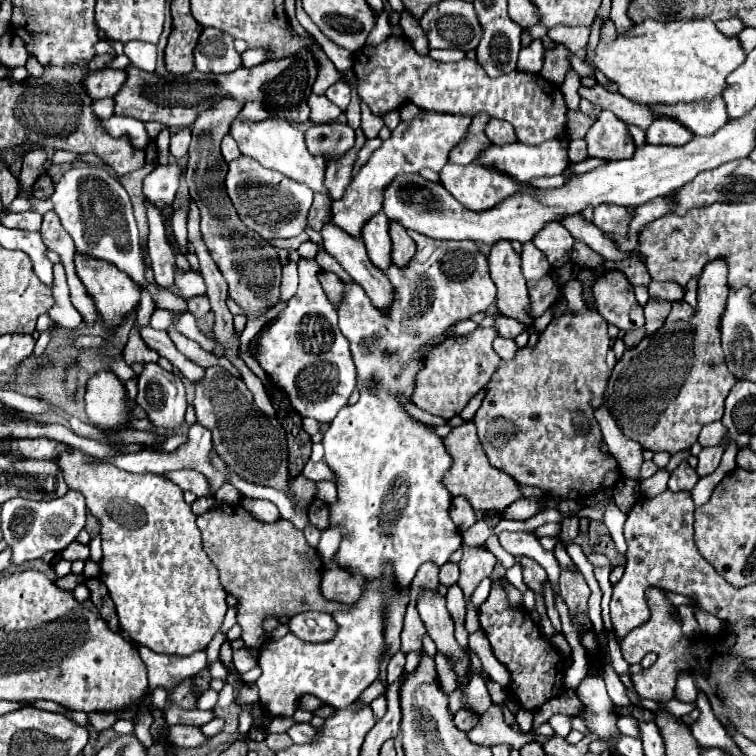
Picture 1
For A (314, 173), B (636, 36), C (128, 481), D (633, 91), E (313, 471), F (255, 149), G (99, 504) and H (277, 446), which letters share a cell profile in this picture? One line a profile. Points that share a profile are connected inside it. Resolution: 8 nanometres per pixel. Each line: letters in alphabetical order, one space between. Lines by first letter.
A F
B D
C G
E
H

